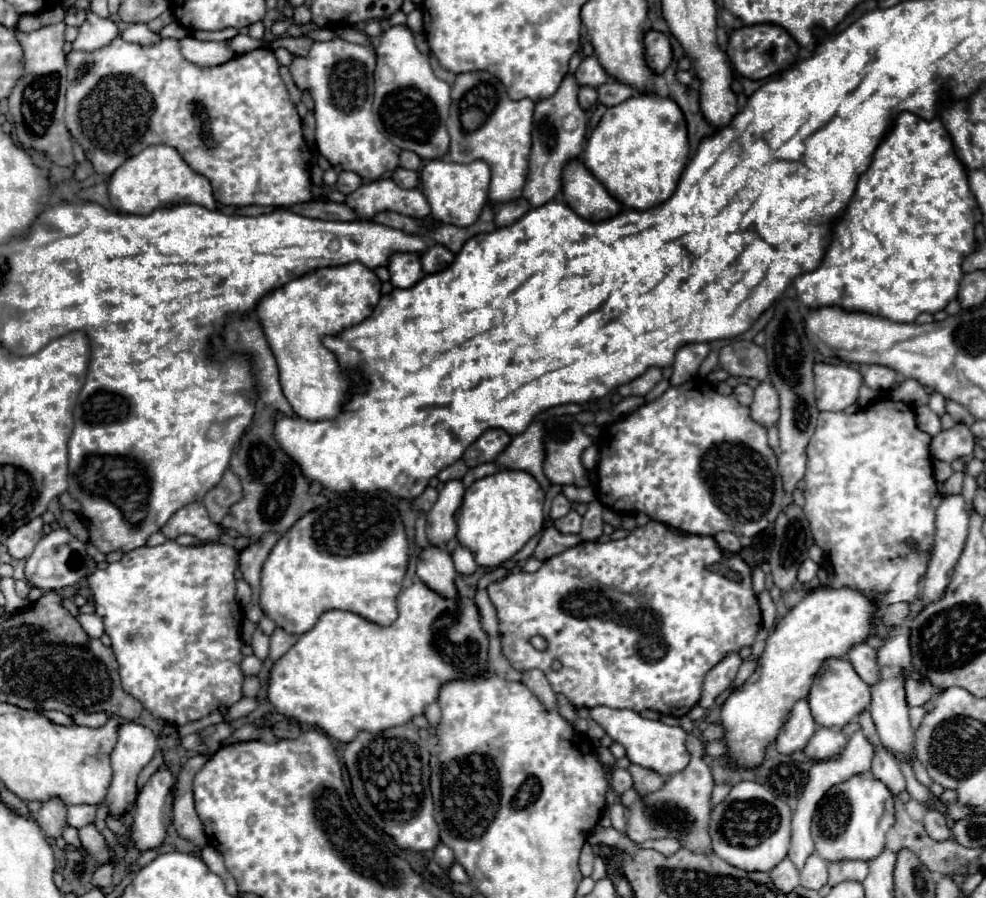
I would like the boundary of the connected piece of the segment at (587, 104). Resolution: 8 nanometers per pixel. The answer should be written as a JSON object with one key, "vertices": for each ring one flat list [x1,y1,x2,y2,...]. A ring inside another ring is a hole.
{"vertices":[[582,86,582,88,580,88,580,94,578,94,578,100,580,100,580,106,582,106,584,110,592,108,592,106,596,104,596,100,598,100,596,88,592,88,592,86]]}

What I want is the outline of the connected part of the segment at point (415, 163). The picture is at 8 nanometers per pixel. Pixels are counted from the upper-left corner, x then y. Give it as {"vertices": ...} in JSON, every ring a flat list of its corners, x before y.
{"vertices":[[404,150,400,154,400,166,402,168,408,168,408,170,418,170,422,166,422,160,418,158,418,154,414,154,410,150]]}

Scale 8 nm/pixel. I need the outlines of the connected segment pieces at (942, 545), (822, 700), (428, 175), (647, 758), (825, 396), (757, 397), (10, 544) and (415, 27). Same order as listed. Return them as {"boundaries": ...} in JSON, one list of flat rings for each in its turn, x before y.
{"boundaries":[[[950,494,950,496,944,496,940,506,936,508,936,532,934,532,934,544,930,548,930,562,926,570,926,582,924,582,924,596,928,602,934,602,944,594,948,586,948,572,956,566,964,550,966,536,968,536,968,514,964,506,966,502,962,494]],[[846,658,828,660,824,670,814,680,814,686,808,694,808,702,810,702,810,708,814,710,814,720,818,722,818,726,844,728,846,724,850,724,850,720,854,720,864,710,868,710,870,686,866,686,866,682,862,682,862,678,856,674,856,670,852,668,852,664]],[[430,160,420,170,422,192,430,204,430,216,454,226,470,226,480,216,484,204,488,202,486,190,490,186,490,168,486,162,458,164,452,160]],[[596,706,590,708,590,718,604,728,604,732,618,744,626,748,626,756,632,764,650,768,662,776,678,774,686,768,686,762,690,762,690,754,686,748,688,734,678,726,668,726,660,720,648,720,638,716,634,710,612,710,608,706]],[[818,362,814,364,814,384,818,410,842,412,856,404,862,374,844,362]],[[760,382,760,386,756,386,750,416,766,428,778,422,778,392,770,382]],[[34,518,30,522,26,522,24,526,20,526,18,530,14,530,14,534,10,534,10,538,6,540,6,548,10,552,12,558,28,558,34,550,34,546,38,544,38,540,42,538,42,518]],[[415,9,407,16,407,25,415,33,422,33,423,31,423,19,422,11]]]}

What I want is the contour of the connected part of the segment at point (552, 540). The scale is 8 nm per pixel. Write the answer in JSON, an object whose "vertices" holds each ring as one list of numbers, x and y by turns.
{"vertices":[[550,526,550,528,546,528,546,532,540,538,540,542,538,542,536,550,534,550,534,558,546,560,546,558,550,558,554,554,560,554,560,552,580,544,580,542,582,542,580,534,562,534,554,526]]}

